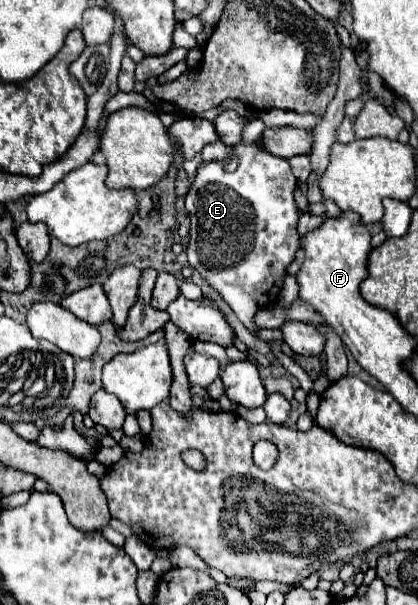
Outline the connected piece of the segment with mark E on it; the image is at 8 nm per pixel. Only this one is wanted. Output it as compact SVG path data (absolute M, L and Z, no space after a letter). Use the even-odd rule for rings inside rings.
M258 144L234 146L232 160L236 160L234 170L224 170L228 162L204 162L186 194L190 216L188 262L222 294L240 322L256 334L256 312L280 298L286 268L300 248L294 202L296 178L288 160L272 156Z

